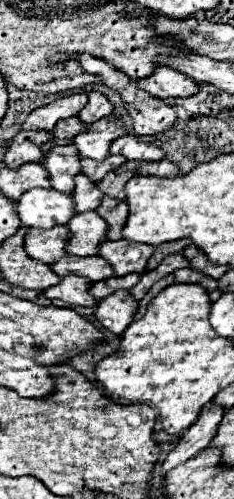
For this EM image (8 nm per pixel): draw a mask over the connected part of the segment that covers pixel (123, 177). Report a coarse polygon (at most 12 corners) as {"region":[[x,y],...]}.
{"region":[[133,171],[109,173],[97,183],[103,195],[125,199],[123,187]]}

